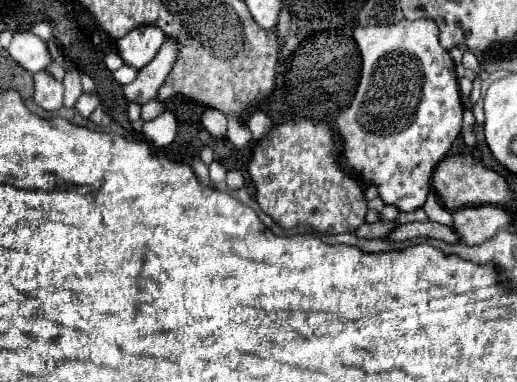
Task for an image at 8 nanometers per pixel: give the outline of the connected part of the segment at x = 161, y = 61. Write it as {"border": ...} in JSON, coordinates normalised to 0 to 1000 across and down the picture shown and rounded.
{"border":[[[321,97],[309,134],[302,139],[302,149],[267,186],[263,212],[255,212],[251,223],[240,223],[240,254],[267,275],[279,275],[279,270],[302,259],[306,233],[313,228],[317,207],[325,202],[337,160],[340,160],[344,134],[348,134],[348,113],[333,97]]]}

